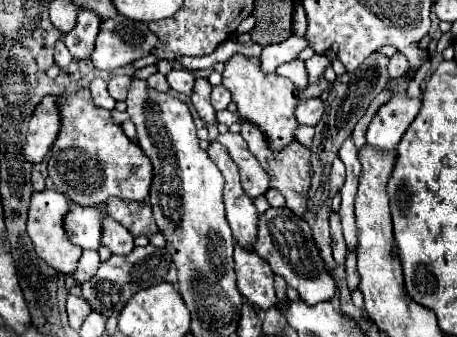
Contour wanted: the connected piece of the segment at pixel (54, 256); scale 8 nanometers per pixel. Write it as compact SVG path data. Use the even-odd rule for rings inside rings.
M54 190L34 192L30 202L30 212L28 212L28 236L32 238L34 250L48 266L52 266L56 272L72 274L76 270L76 262L82 256L82 248L70 242L64 230L64 214L68 214L68 200L64 194Z

